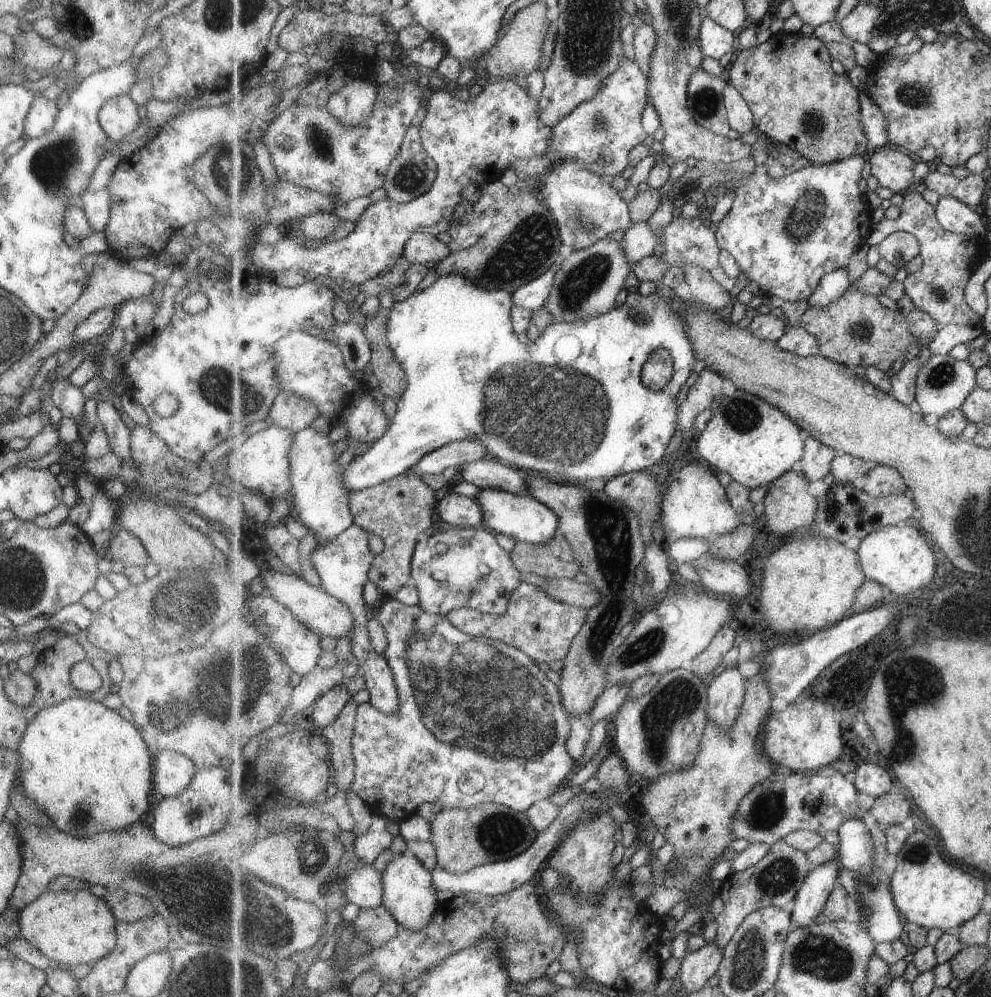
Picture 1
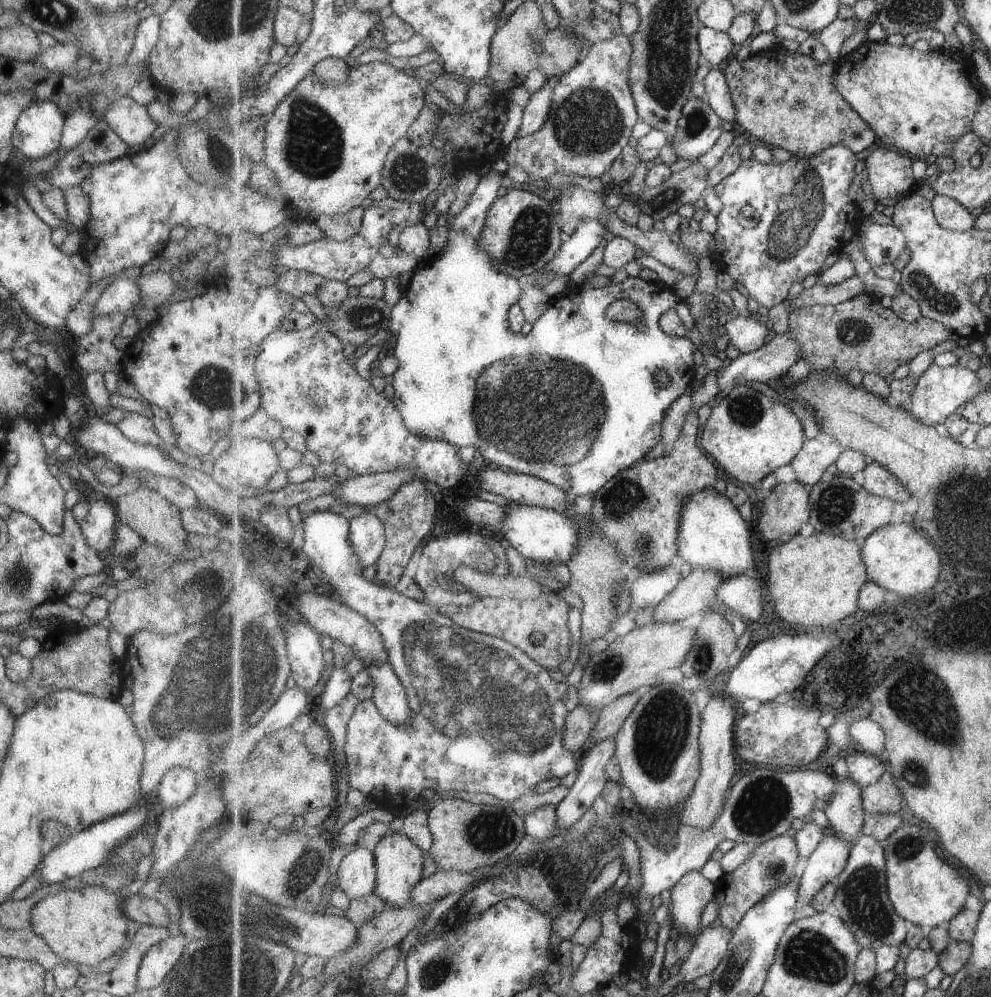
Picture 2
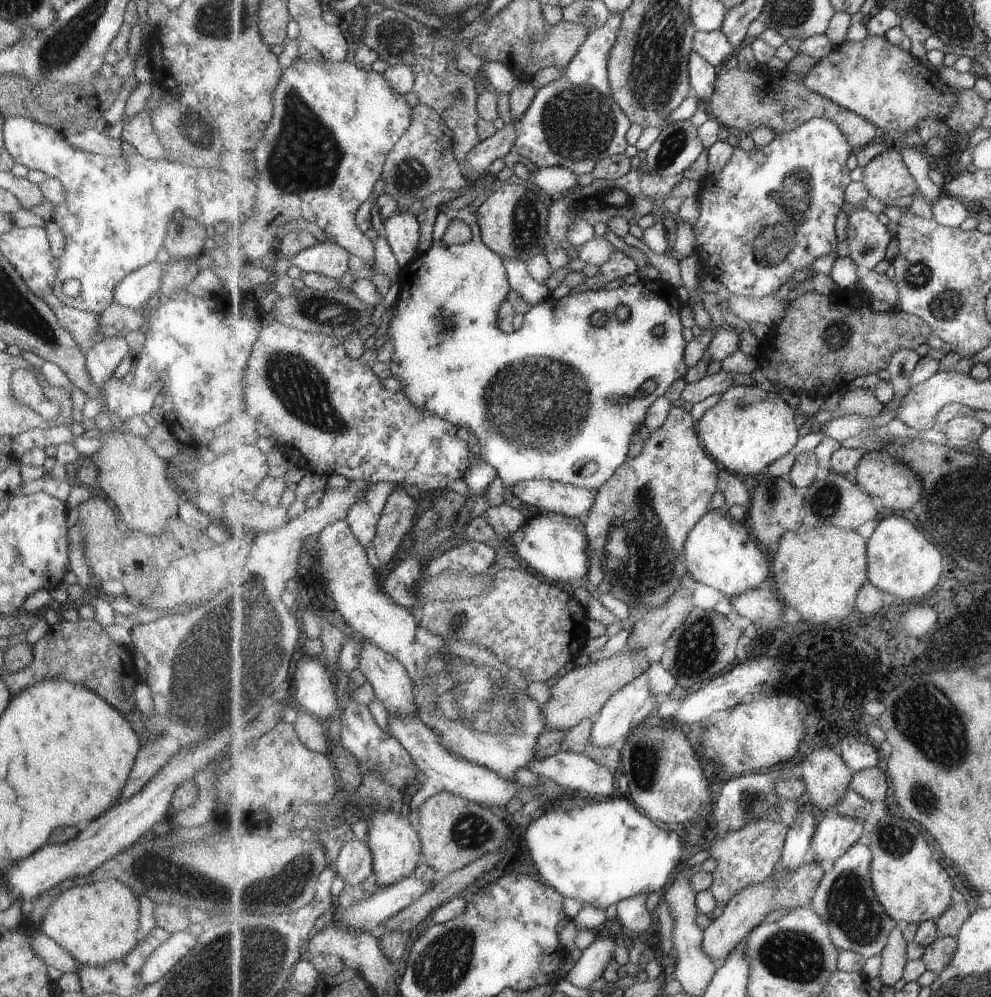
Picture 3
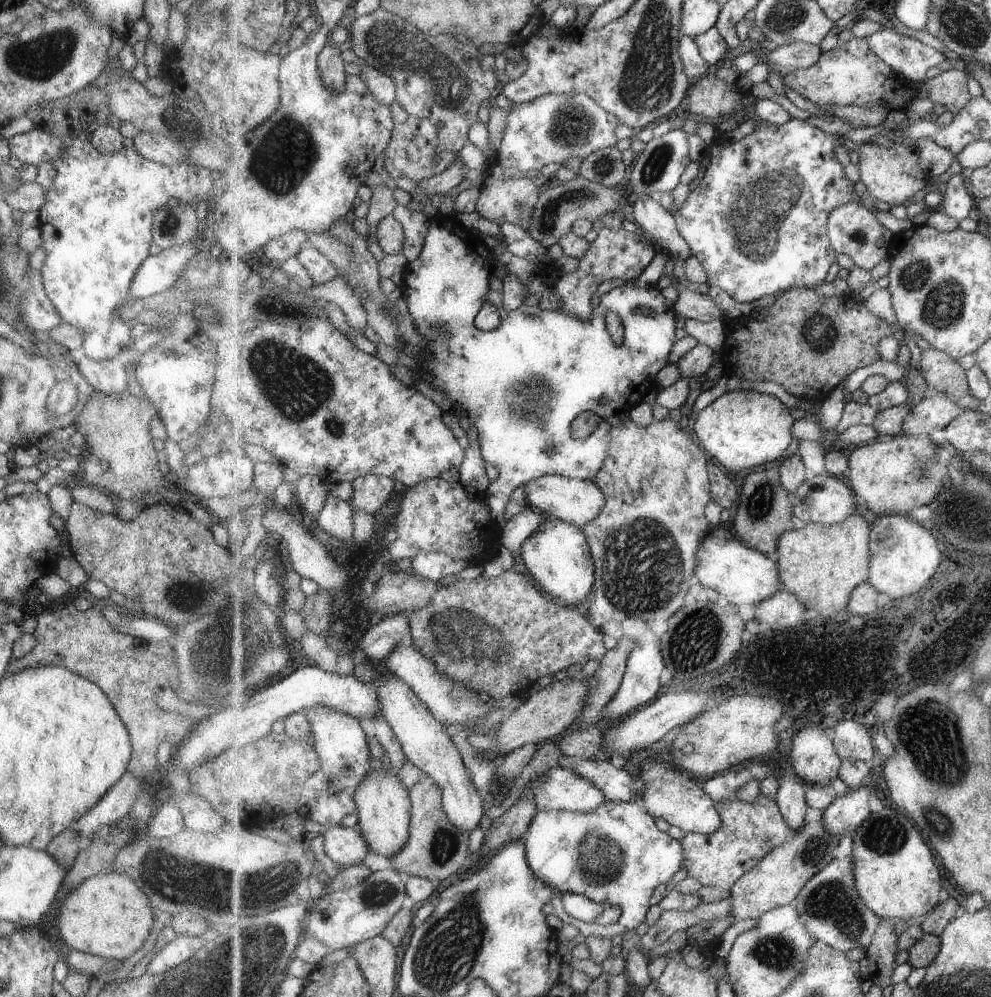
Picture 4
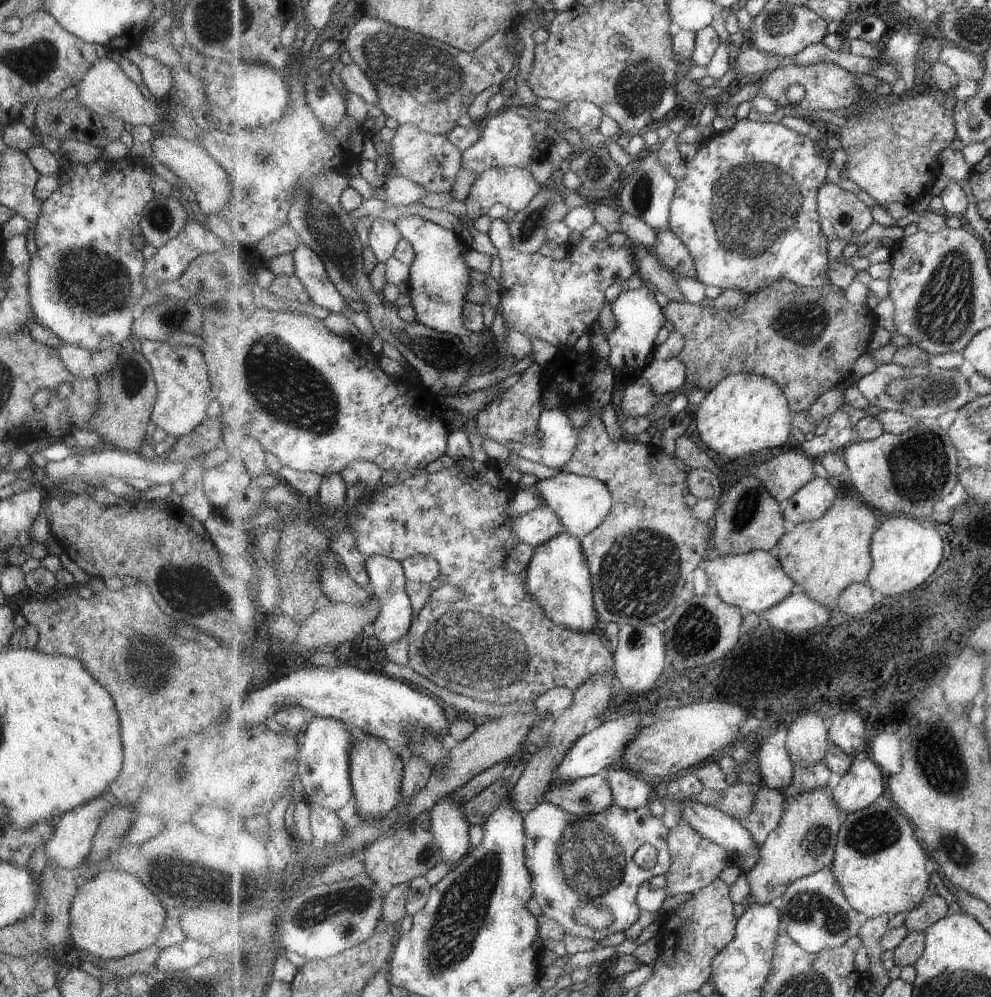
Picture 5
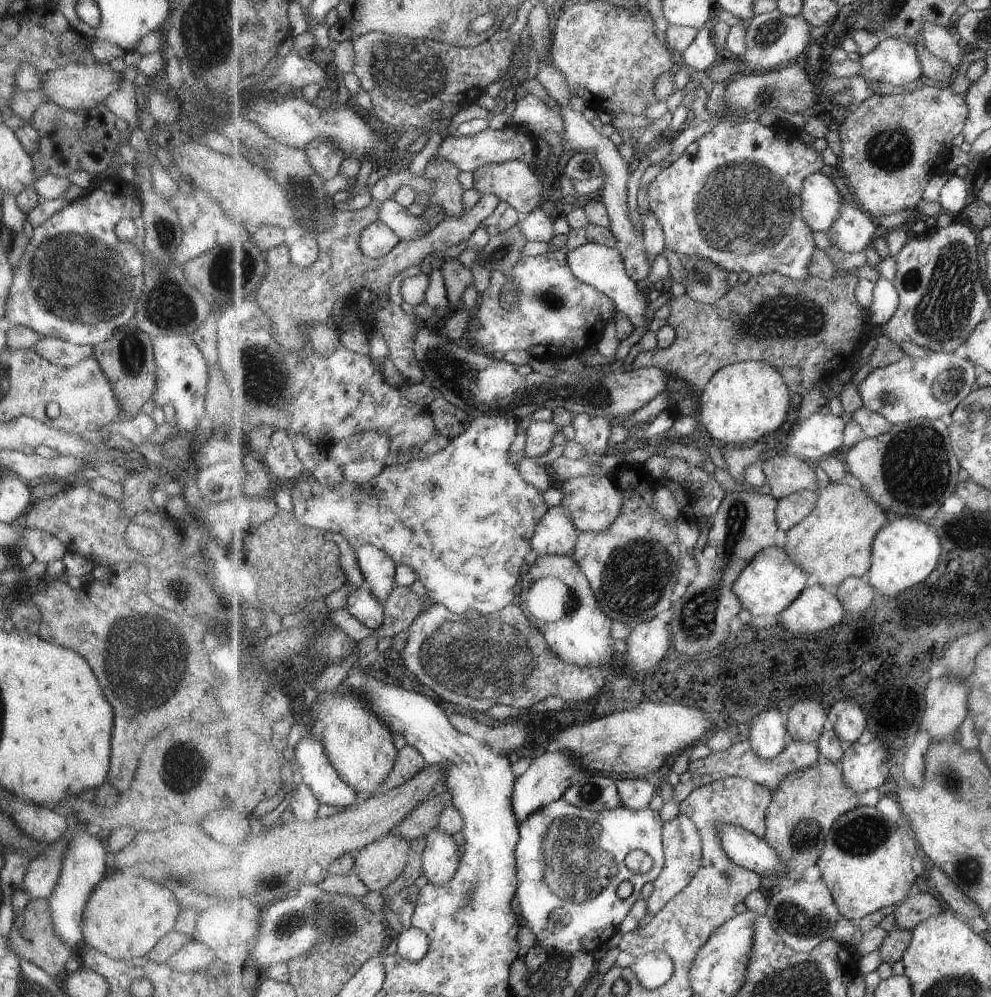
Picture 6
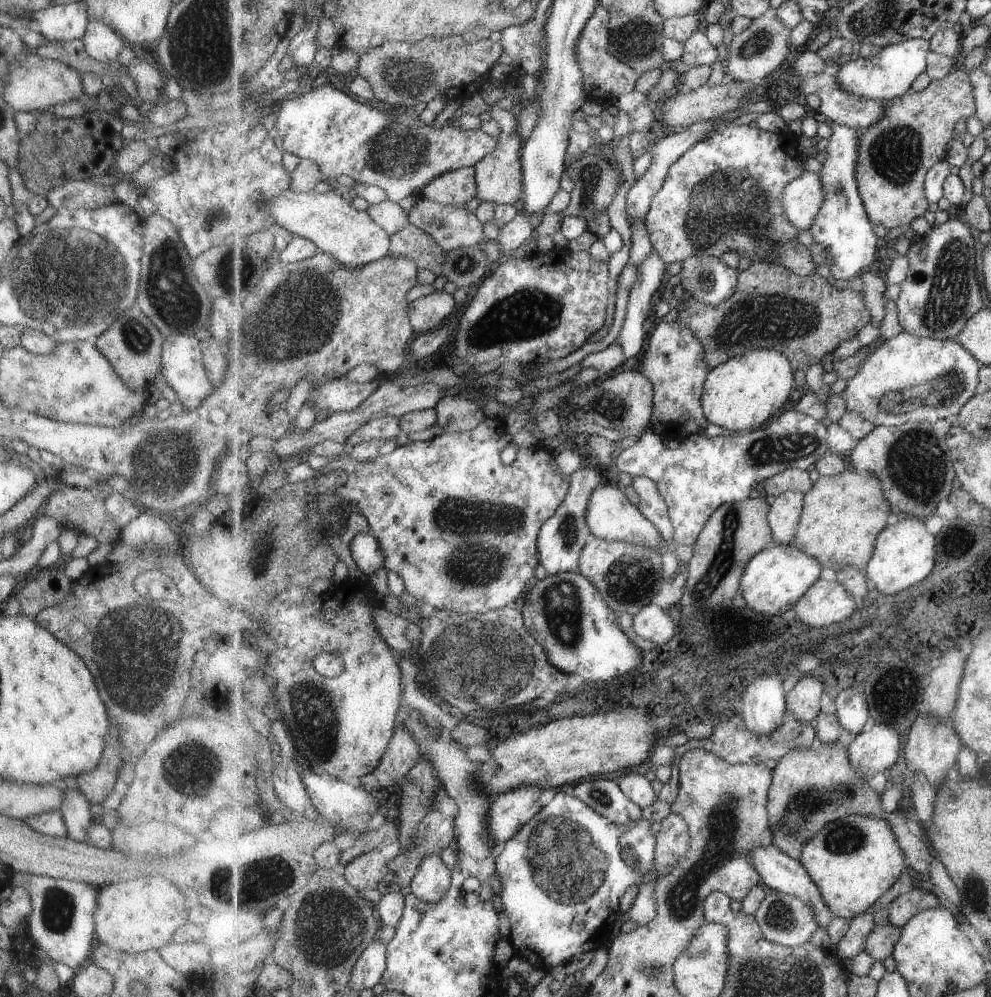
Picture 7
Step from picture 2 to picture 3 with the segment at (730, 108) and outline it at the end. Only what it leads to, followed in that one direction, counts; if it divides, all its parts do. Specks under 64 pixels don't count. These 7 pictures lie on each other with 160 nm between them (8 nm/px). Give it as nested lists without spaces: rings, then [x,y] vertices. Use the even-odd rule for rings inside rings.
[[[695,52],[690,56],[689,68],[693,94],[696,94],[701,104],[706,105],[715,94],[720,68]]]

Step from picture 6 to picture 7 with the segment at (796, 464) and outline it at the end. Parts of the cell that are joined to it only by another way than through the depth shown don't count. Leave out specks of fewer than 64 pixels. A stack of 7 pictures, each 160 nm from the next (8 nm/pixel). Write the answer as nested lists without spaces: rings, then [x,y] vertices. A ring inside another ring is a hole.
[[[787,469],[768,478],[763,484],[764,495],[770,499],[776,499],[787,491],[801,491],[807,494],[814,487],[814,482],[809,476],[809,470],[803,469]]]

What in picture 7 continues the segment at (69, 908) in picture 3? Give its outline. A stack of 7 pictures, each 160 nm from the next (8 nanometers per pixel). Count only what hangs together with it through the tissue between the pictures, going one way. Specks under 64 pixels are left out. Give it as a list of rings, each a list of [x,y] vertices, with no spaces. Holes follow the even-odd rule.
[[[139,876],[133,880],[113,882],[101,886],[96,893],[94,941],[120,952],[136,954],[163,946],[187,916],[185,898],[173,884],[165,884],[165,878],[161,876]]]

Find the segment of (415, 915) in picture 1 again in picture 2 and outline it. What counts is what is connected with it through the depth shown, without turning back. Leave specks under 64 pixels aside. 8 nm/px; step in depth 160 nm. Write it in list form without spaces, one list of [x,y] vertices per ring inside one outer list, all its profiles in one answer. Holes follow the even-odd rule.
[[[402,832],[387,833],[380,838],[372,851],[377,868],[374,892],[391,905],[409,906],[414,888],[425,878],[424,862],[427,854]]]

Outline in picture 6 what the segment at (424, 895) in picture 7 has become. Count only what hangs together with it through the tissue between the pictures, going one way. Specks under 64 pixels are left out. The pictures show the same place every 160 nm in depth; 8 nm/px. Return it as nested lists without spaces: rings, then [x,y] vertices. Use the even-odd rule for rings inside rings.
[[[433,829],[426,839],[424,876],[427,876],[429,883],[445,884],[456,875],[462,859],[461,850],[452,834],[441,829]]]

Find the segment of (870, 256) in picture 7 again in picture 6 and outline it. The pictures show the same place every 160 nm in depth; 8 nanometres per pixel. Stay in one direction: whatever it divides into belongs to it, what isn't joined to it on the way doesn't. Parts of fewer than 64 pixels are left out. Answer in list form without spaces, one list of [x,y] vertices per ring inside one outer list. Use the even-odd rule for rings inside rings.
[[[853,198],[844,200],[841,216],[827,233],[829,240],[843,252],[859,252],[872,246],[878,222]]]

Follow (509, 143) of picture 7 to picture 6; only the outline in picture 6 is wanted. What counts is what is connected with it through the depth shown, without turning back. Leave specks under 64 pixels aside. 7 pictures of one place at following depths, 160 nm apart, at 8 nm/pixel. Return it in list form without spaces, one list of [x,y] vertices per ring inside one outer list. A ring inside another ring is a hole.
[[[521,161],[491,163],[474,173],[475,189],[507,201],[523,216],[533,212],[543,200],[543,181],[537,171]]]

